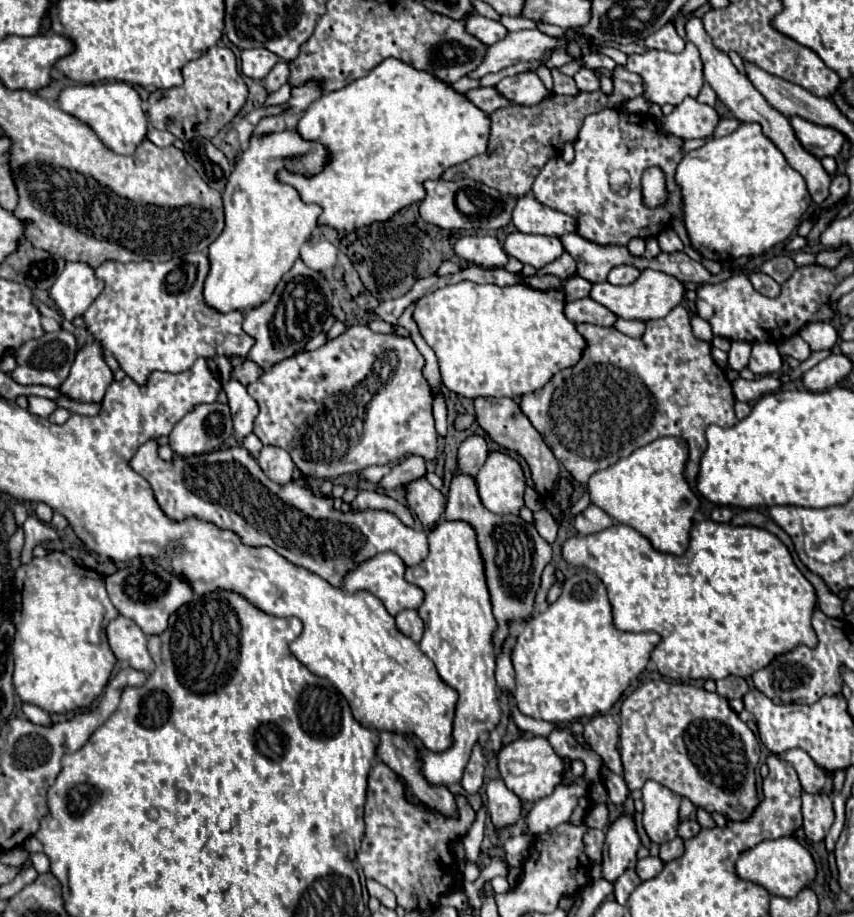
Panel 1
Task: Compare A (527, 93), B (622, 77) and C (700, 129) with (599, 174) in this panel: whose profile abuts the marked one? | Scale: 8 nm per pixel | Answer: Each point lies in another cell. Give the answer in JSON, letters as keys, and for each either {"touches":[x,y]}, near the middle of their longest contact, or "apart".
{"A":"apart","B":{"touches":[594,113]},"C":{"touches":[668,132]}}

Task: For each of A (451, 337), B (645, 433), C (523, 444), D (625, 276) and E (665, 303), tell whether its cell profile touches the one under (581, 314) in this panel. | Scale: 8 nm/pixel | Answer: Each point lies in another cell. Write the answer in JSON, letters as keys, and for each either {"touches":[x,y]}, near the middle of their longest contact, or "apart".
{"A":{"touches":[567,315]},"B":{"touches":[595,324]},"C":"apart","D":"apart","E":{"touches":[603,305]}}

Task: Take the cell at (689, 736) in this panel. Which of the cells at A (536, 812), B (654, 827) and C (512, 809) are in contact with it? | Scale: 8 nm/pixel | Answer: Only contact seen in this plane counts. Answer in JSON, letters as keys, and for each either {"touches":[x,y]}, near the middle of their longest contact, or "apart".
{"A":"apart","B":{"touches":[662,785]},"C":"apart"}

